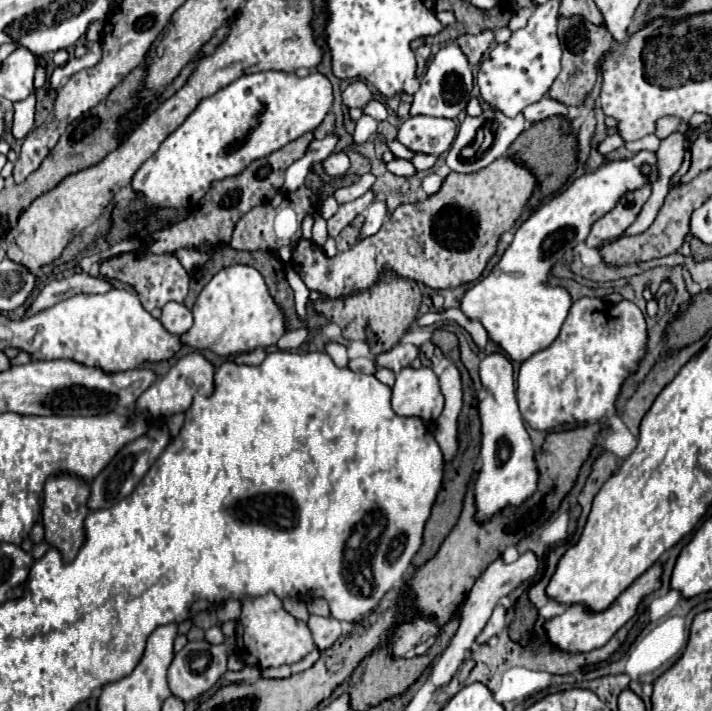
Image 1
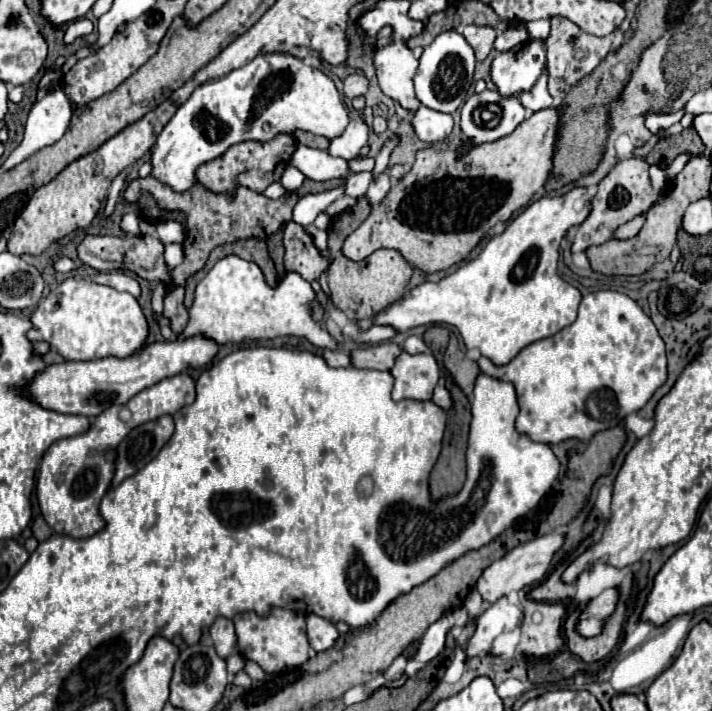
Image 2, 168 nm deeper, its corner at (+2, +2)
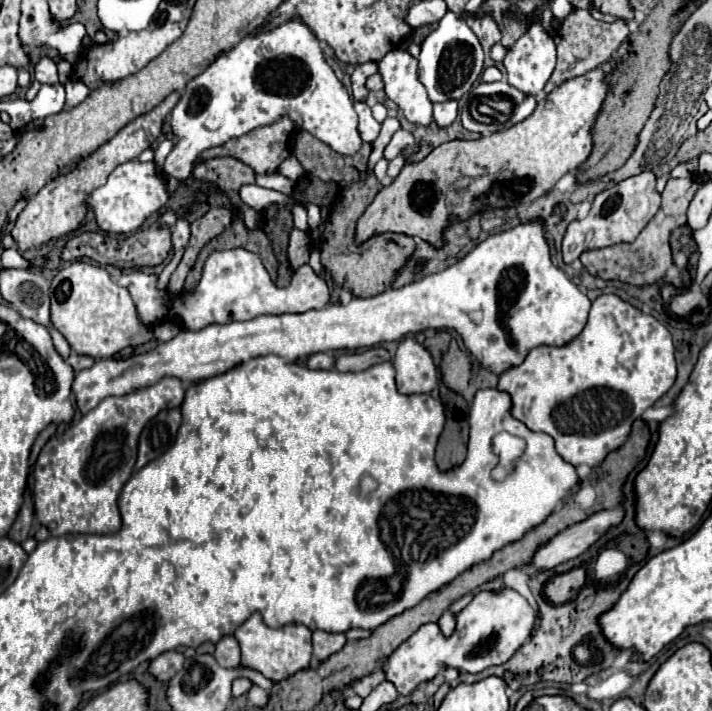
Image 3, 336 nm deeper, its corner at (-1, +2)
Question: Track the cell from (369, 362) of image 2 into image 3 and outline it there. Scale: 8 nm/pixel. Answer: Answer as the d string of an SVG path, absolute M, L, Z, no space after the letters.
M371 347L359 353L345 353L341 357L337 357L335 361L335 369L337 371L365 371L375 363L383 363L383 361L391 361L391 355L387 349L383 347Z

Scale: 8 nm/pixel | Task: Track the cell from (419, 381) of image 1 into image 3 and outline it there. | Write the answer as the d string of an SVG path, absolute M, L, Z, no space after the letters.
M413 337L399 343L393 357L393 367L397 371L399 393L431 393L439 385L433 357Z

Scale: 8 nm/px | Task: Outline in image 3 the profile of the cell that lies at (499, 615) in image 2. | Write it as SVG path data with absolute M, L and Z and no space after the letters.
M481 591L461 613L457 613L457 629L451 637L443 637L435 623L427 623L419 627L405 643L401 643L401 647L397 647L397 651L385 663L387 679L395 683L401 695L409 695L417 685L433 679L439 673L439 665L455 667L467 673L479 673L491 665L501 665L531 635L535 621L535 607L517 591Z

